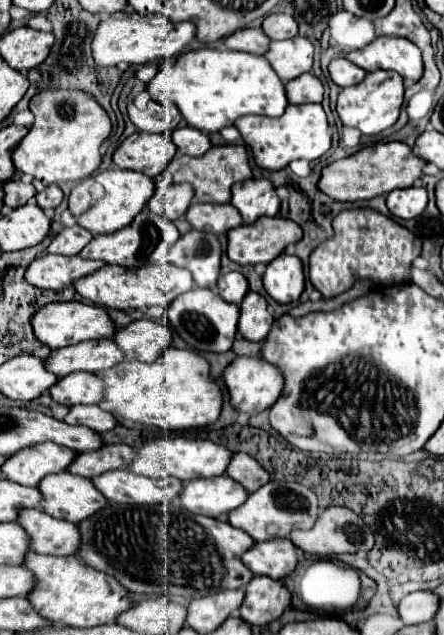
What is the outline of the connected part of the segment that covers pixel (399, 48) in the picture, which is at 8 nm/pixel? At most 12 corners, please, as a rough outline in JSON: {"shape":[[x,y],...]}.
{"shape":[[379,36],[347,60],[365,72],[395,70],[407,82],[423,76],[421,50]]}

